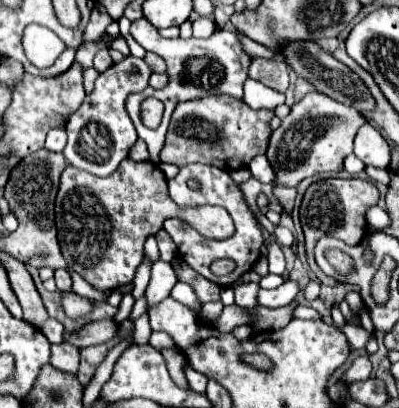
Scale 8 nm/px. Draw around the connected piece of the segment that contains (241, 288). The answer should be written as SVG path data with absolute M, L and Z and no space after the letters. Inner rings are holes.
M248 282L248 284L238 284L234 286L234 298L236 298L236 306L240 308L254 308L256 304L256 292L258 292L258 284L256 282Z

